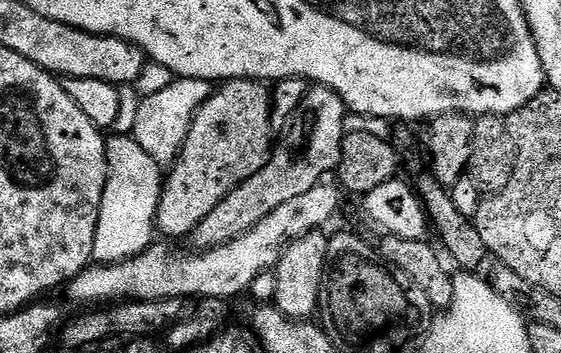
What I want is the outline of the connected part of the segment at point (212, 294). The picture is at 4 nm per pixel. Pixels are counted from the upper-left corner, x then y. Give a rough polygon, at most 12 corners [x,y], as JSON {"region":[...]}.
{"region":[[321,182],[248,232],[179,252],[156,242],[93,263],[68,292],[92,306],[245,293],[293,240],[325,227]]}

